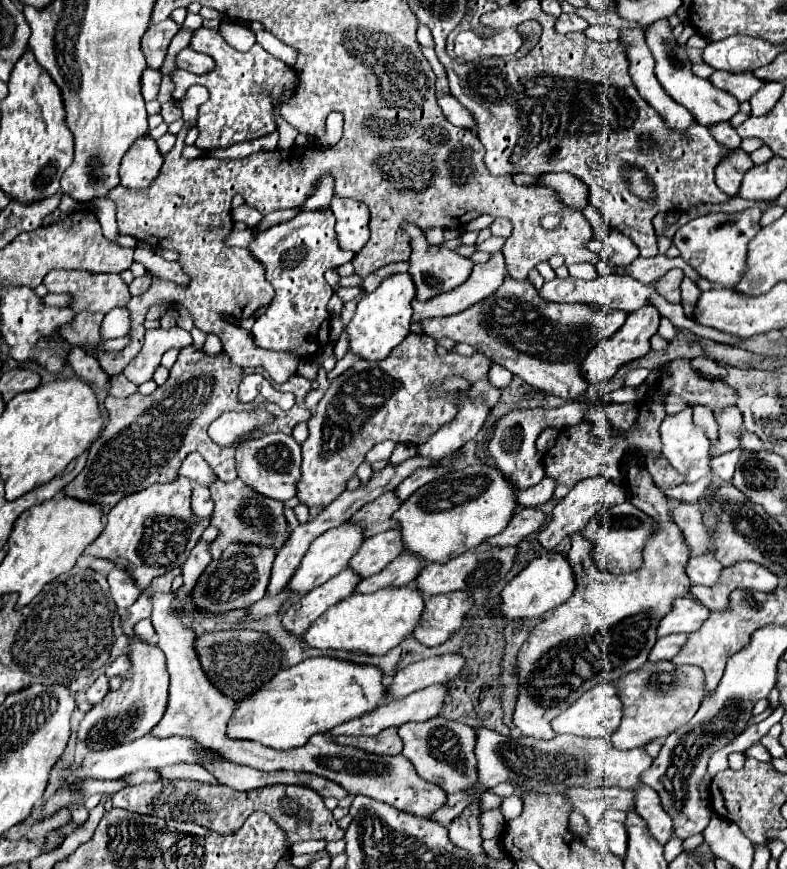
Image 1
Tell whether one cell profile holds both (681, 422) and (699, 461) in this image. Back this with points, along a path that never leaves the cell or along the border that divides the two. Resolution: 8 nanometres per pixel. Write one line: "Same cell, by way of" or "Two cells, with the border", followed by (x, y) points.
Same cell, by way of (688, 455)

